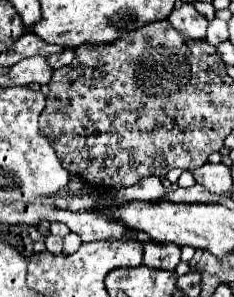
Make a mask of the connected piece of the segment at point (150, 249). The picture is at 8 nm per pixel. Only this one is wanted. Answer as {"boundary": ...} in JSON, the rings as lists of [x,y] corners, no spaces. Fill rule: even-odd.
{"boundary":[[[146,243],[144,245],[144,265],[150,269],[174,271],[180,263],[180,247],[166,243]]]}

